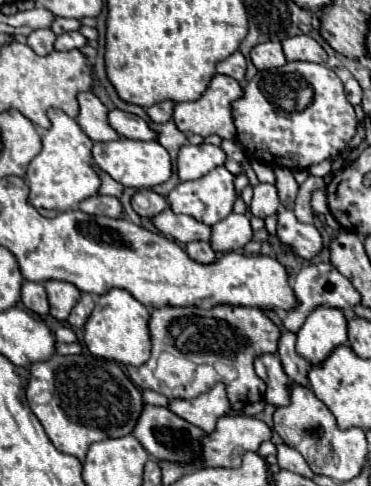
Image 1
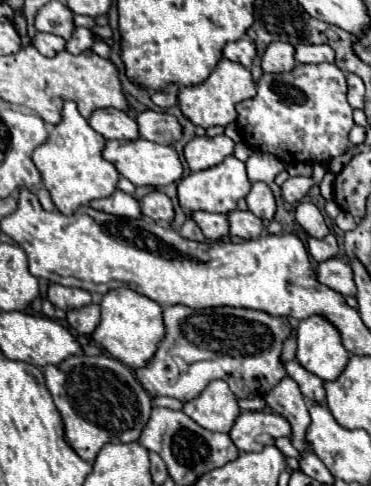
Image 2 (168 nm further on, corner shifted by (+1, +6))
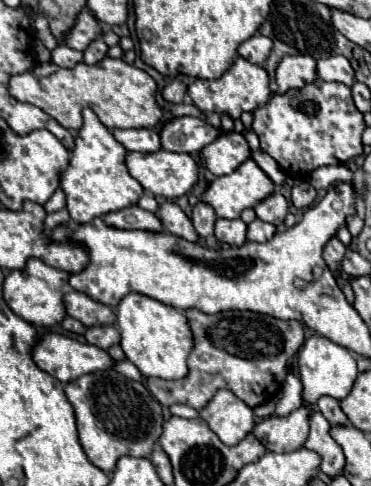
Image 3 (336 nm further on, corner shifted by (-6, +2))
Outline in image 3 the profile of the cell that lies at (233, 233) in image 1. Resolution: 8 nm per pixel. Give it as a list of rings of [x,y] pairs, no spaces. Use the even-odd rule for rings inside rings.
[[[256,218],[254,222],[250,222],[248,224],[248,232],[246,232],[248,240],[252,240],[252,242],[266,242],[274,234],[276,234],[276,226],[274,224],[268,224],[268,222],[260,220],[260,218]]]

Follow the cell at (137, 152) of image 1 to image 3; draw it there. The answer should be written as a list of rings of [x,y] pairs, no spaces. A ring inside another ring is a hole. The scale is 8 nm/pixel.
[[[158,150],[158,152],[150,152],[150,154],[128,152],[126,168],[128,168],[130,176],[142,184],[144,190],[152,192],[154,196],[164,196],[168,200],[174,200],[174,198],[190,192],[198,178],[198,166],[190,154],[178,154],[178,152],[168,152],[168,150]]]

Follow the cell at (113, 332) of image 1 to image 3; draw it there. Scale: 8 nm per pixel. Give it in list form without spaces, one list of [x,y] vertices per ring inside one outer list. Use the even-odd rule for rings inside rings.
[[[132,292],[116,306],[116,328],[120,332],[120,346],[126,358],[148,378],[158,376],[164,380],[184,378],[186,358],[192,350],[192,332],[184,314],[172,306],[166,306],[154,298]]]

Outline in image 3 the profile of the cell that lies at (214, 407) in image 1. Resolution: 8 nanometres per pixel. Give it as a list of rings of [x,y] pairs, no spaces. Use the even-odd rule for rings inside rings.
[[[218,390],[216,396],[200,410],[200,418],[228,446],[238,444],[254,428],[252,408],[230,390]]]

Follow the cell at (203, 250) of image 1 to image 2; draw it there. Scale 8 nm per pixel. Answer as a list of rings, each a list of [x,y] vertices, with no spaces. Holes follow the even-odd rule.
[[[187,214],[187,220],[185,220],[185,224],[181,226],[179,234],[181,234],[183,238],[189,238],[189,240],[197,240],[197,242],[203,242],[203,240],[205,240],[205,236],[201,234],[201,228],[195,224],[195,220],[191,218],[191,214]]]

